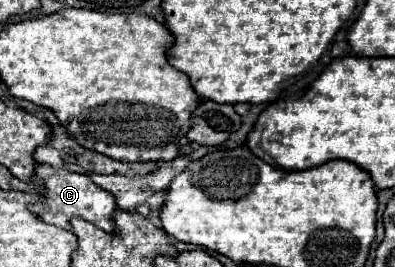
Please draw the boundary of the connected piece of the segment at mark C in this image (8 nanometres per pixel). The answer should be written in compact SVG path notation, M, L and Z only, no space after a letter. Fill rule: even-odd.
M40 164L36 168L36 174L42 180L46 180L44 182L46 192L44 192L44 202L30 206L30 210L36 212L36 216L40 216L46 224L70 230L72 228L70 218L80 216L104 232L114 232L114 212L118 210L116 198L110 192L104 192L104 188L98 188L96 184L92 184L92 180L86 174L76 174L70 170L56 170L48 164Z

